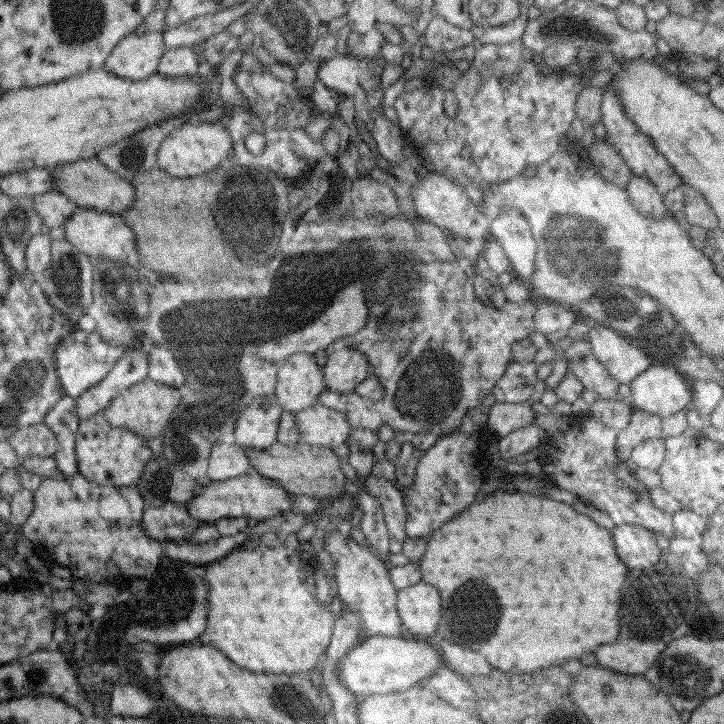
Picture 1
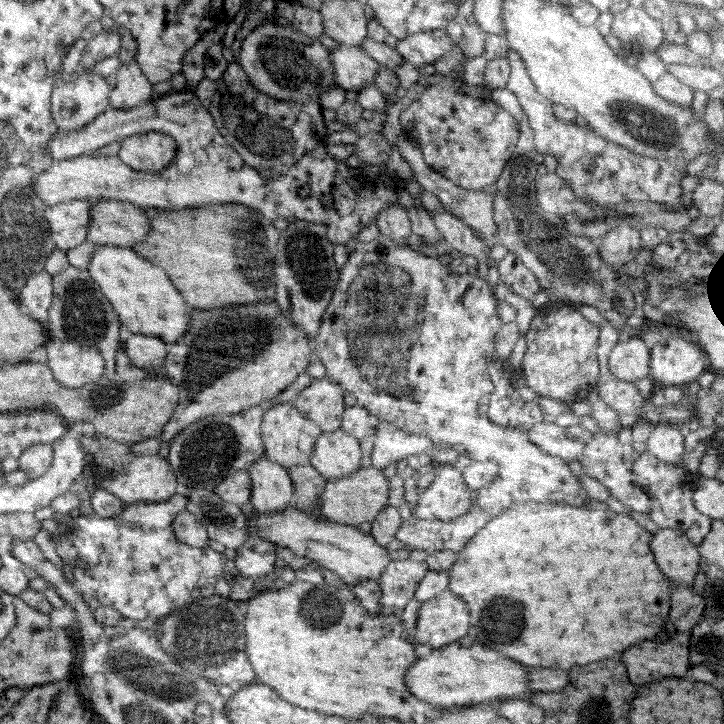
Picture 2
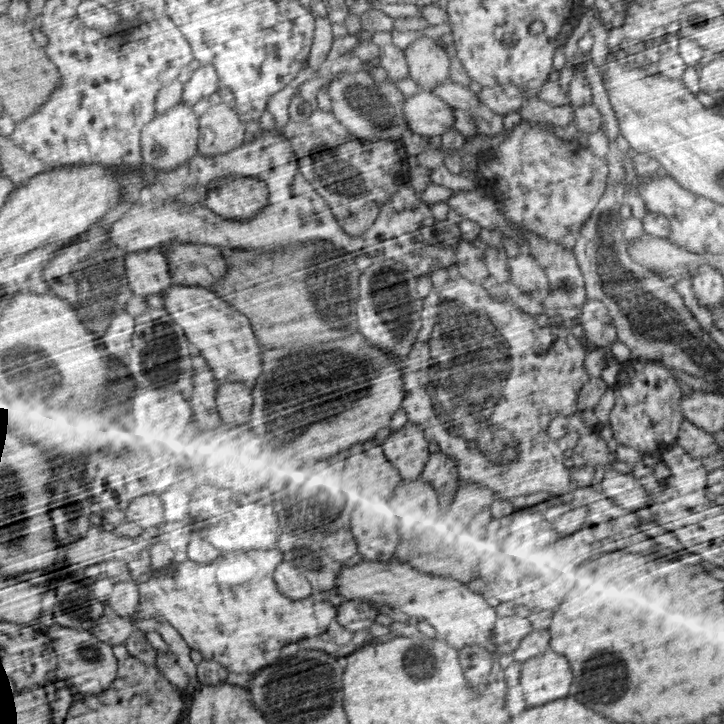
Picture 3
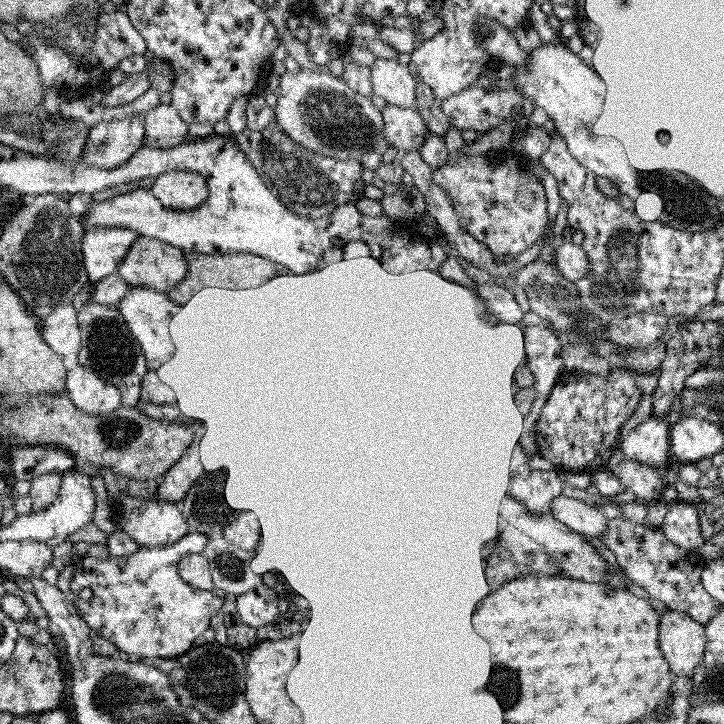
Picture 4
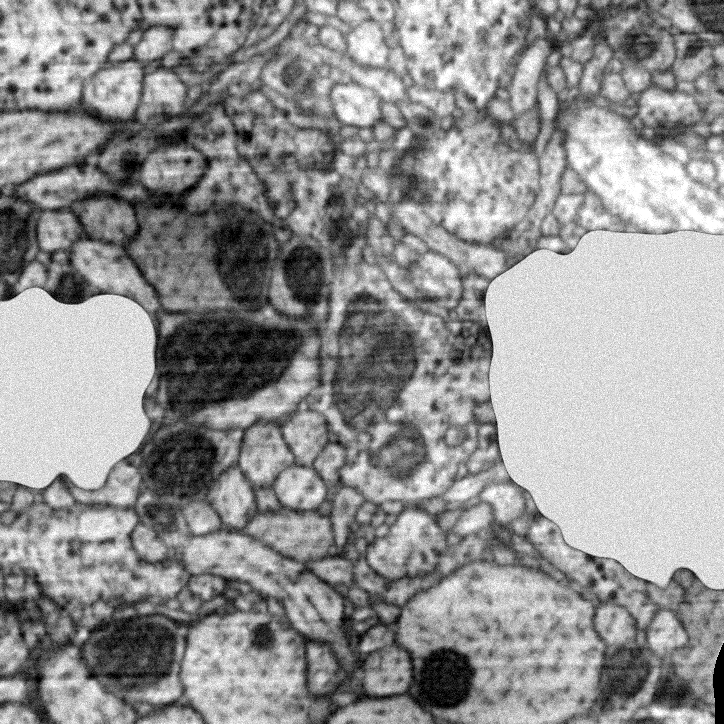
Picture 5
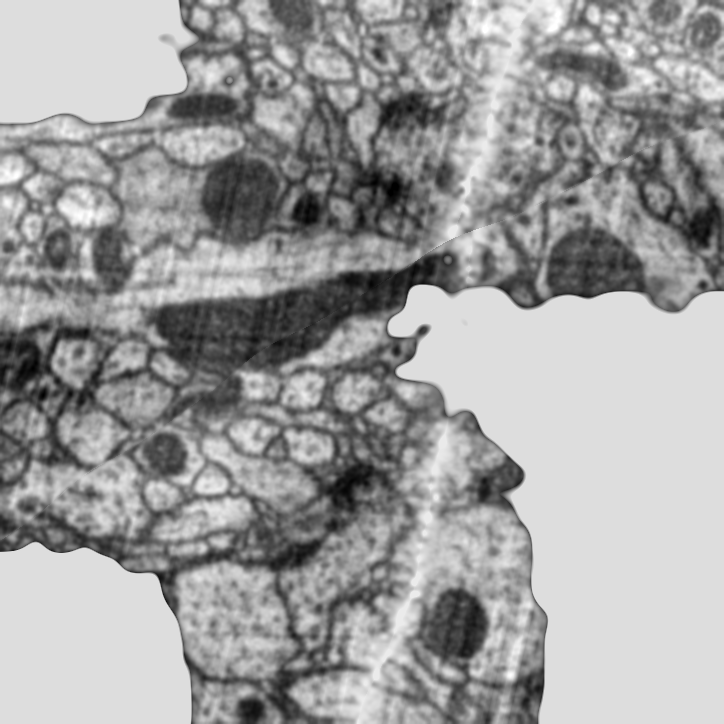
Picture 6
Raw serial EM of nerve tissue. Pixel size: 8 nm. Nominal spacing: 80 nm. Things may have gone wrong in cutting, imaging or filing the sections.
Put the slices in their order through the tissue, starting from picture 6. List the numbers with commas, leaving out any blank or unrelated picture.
6, 1, 5, 3, 2, 4

